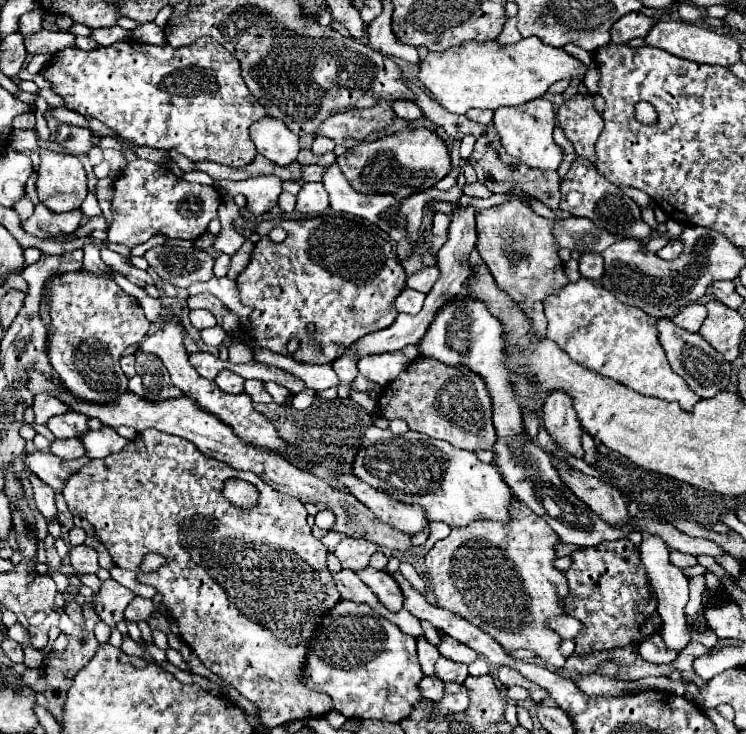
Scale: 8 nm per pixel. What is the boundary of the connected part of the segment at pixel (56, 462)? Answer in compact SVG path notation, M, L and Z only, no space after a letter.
M31 452L25 458L25 468L29 468L35 476L39 476L55 492L63 492L65 480L89 462L91 460L87 456L77 458L77 460L61 460L53 456L51 452Z

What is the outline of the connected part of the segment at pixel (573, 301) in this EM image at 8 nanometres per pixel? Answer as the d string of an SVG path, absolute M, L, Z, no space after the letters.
M585 278L575 284L567 284L559 290L559 294L547 296L545 316L549 322L547 338L551 338L583 368L613 378L643 396L677 400L681 408L689 412L701 400L669 366L649 314L641 308L619 302L601 284Z

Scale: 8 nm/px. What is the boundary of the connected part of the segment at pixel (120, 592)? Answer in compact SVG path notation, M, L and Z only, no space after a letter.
M109 578L103 582L101 590L95 596L95 610L99 612L103 622L115 628L115 624L123 620L123 612L133 598L135 598L135 592L121 586L117 580Z

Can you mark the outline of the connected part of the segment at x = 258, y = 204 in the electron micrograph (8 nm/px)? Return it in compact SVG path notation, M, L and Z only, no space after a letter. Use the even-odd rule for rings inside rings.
M255 176L243 182L213 182L213 184L227 198L243 194L247 198L247 208L253 214L269 212L277 204L281 194L281 180L275 176Z

